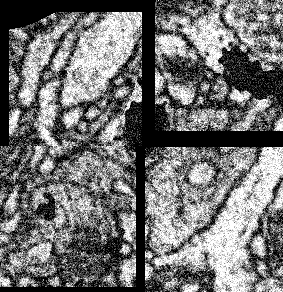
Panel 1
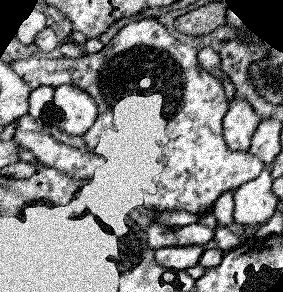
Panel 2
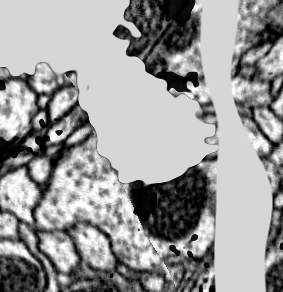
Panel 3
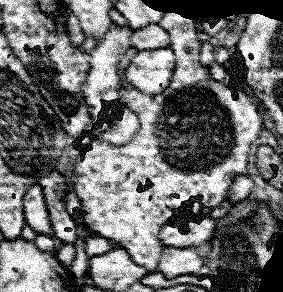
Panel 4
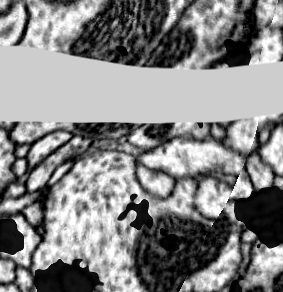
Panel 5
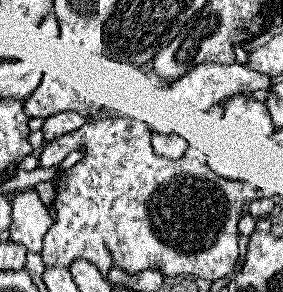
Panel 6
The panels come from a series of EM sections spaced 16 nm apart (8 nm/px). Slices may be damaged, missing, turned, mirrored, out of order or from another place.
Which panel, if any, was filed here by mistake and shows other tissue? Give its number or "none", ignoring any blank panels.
1

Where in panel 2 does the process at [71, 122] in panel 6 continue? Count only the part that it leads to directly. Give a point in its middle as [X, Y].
[176, 258]

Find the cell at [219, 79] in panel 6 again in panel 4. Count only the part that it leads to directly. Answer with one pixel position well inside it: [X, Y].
[102, 88]

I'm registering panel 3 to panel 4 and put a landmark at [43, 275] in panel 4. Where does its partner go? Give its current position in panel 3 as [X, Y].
[9, 129]

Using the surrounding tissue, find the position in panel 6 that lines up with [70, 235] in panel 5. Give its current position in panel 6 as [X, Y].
[81, 225]

